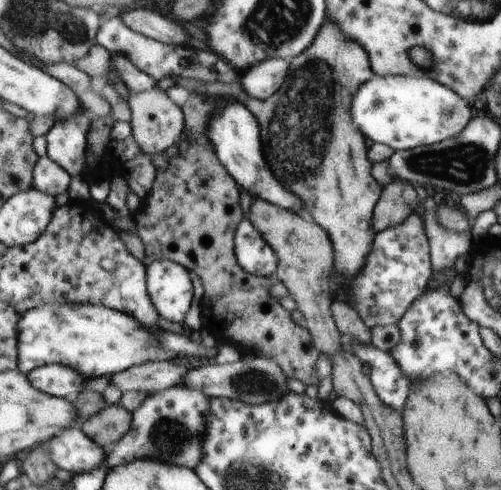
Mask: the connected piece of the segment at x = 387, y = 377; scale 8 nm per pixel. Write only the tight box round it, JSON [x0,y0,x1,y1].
[351,343,410,414]

